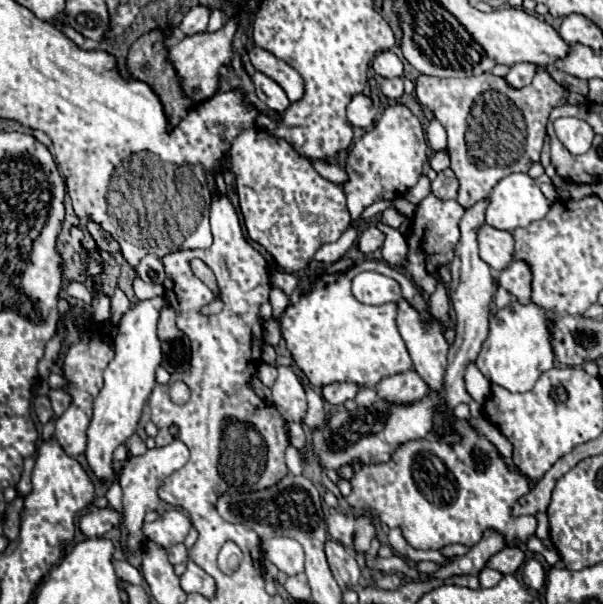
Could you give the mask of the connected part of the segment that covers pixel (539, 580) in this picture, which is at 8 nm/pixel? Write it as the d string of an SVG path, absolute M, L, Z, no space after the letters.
M528 560L522 566L522 582L526 586L530 586L530 588L542 588L544 580L546 580L546 572L544 572L544 568L536 560Z

